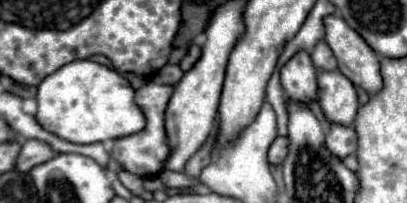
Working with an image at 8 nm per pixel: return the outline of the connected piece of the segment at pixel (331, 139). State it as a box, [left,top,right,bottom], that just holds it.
[326,124,358,158]

